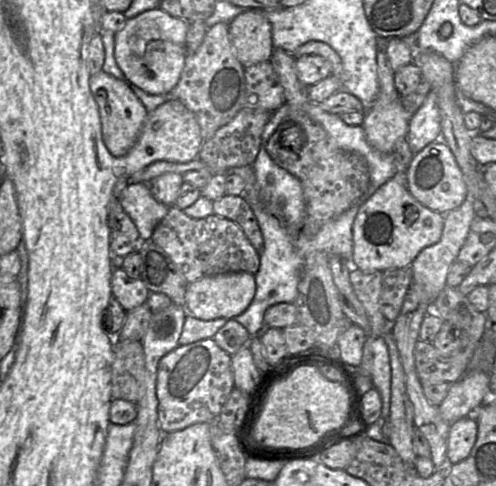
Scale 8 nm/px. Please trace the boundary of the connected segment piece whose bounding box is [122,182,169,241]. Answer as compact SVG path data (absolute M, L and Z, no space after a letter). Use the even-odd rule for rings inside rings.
M130 183L124 191L122 207L136 225L143 240L149 241L169 207L158 202L148 183Z

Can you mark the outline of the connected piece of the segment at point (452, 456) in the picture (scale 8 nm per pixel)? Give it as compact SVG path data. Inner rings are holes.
M462 418L450 425L447 443L447 462L457 464L466 459L477 439L478 425L472 418Z

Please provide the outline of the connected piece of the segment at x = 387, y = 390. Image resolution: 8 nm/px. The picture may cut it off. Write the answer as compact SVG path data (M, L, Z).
M383 337L375 338L373 342L372 382L382 398L381 417L388 419L391 402L391 364L388 345Z

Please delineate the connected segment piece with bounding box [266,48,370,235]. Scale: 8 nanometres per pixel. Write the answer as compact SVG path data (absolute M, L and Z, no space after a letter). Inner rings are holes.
M274 48L269 62L284 89L285 104L289 105L289 114L269 138L266 151L278 166L300 180L308 216L302 227L302 235L316 235L328 220L349 209L368 190L369 165L359 153L341 149L326 130L304 110L305 104L310 101L307 86L304 86L297 77L294 54L281 48ZM294 124L297 124L305 134L305 142L299 151L283 147L280 141L282 132Z

